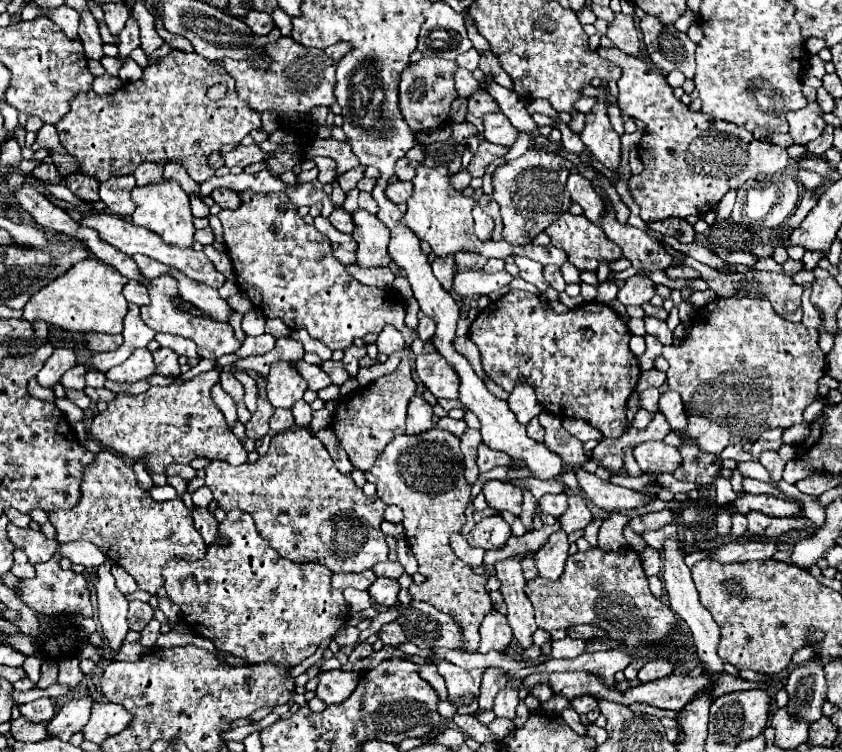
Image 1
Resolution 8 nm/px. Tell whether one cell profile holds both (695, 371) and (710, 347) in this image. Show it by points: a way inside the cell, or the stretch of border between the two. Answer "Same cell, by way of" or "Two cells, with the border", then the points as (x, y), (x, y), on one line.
Same cell, by way of (701, 357)

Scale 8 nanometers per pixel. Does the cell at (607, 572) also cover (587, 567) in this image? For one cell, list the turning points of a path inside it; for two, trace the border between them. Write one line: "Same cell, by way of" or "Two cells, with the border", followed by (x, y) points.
Same cell, by way of (587, 568)

